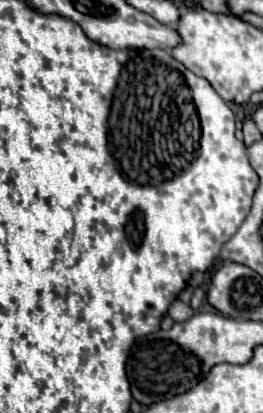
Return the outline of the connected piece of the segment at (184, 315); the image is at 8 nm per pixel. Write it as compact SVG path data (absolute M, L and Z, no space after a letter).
M175 300L171 306L169 306L169 316L175 320L175 322L181 322L181 320L189 320L193 316L193 310L189 304L183 304L181 300Z

